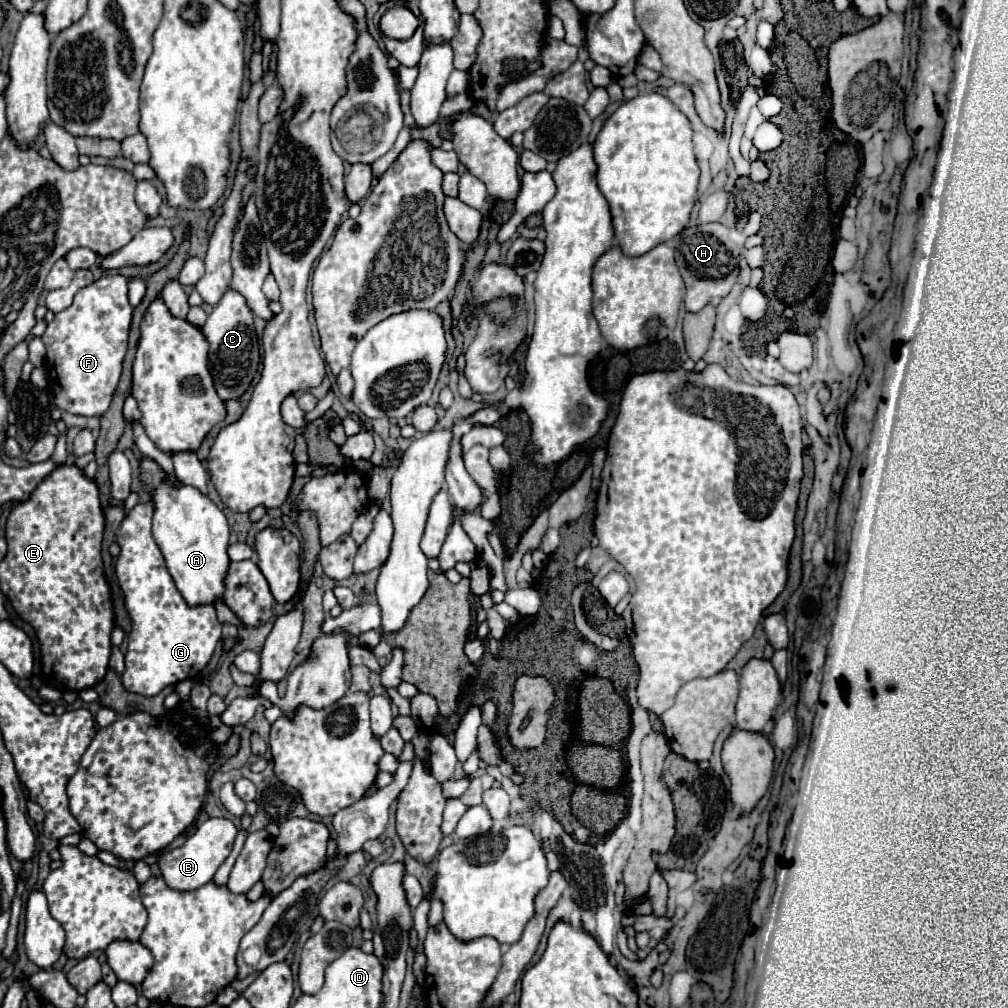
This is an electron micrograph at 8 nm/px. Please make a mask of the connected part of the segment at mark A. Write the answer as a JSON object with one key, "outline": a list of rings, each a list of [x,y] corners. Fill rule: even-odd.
{"outline":[[[143,455],[139,459],[139,477],[141,477],[141,483],[143,483],[145,491],[151,497],[151,503],[153,503],[153,537],[155,537],[155,541],[157,541],[157,545],[167,561],[167,569],[173,575],[183,599],[191,605],[211,603],[215,599],[223,599],[225,573],[229,567],[229,557],[227,557],[229,525],[227,525],[223,511],[207,495],[203,495],[199,489],[195,489],[191,485],[183,485],[183,483],[173,485],[167,479],[167,473],[161,469],[161,465],[147,455]]]}

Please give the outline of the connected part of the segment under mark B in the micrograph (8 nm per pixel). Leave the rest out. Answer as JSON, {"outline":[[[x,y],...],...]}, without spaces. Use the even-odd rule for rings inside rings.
{"outline":[[[223,817],[207,819],[203,825],[199,825],[195,835],[191,835],[181,847],[167,851],[159,857],[157,865],[161,869],[165,883],[175,891],[195,891],[207,885],[213,879],[219,865],[229,857],[235,837],[237,837],[237,827],[229,819]]]}

